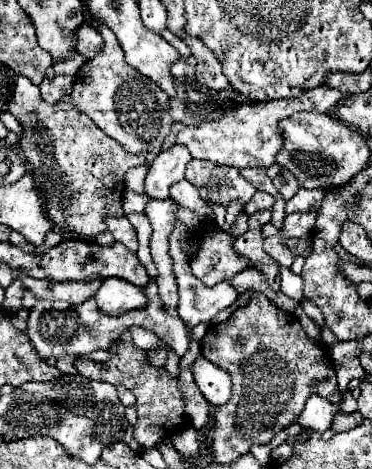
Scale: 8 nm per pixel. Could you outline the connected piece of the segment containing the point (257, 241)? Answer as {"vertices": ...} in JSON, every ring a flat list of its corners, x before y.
{"vertices":[[272,209,258,211,258,213,250,215,248,217,248,231,236,239,234,247,240,255,244,255,250,261,250,265,264,271,270,287,274,291,278,291,280,289,280,265,270,255,266,255,264,237,262,237,262,225,268,223,268,219,270,219,268,215,272,215]]}

